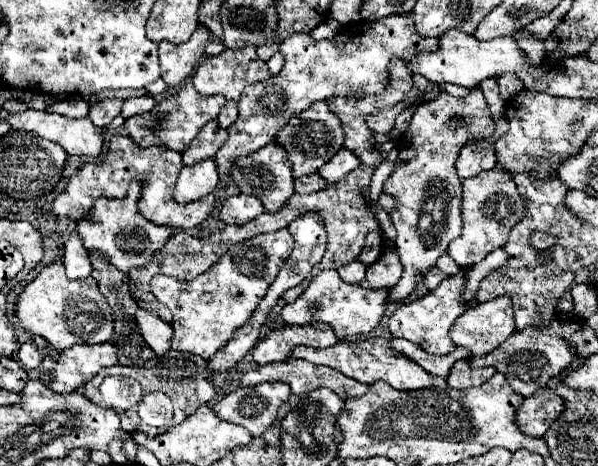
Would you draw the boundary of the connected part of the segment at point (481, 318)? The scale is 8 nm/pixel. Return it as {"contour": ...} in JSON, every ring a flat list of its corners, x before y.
{"contour":[[497,296,463,312,451,328,451,338,457,346,471,350,473,356,485,356,515,332,511,300]]}

